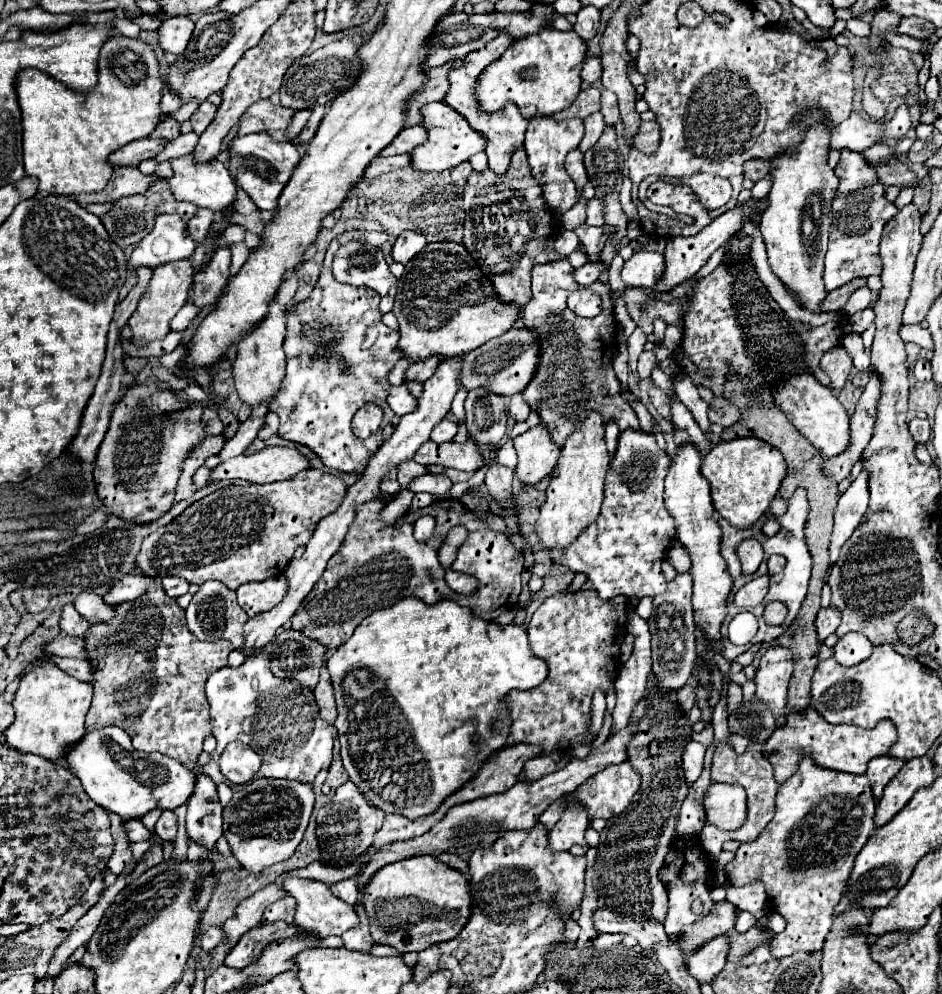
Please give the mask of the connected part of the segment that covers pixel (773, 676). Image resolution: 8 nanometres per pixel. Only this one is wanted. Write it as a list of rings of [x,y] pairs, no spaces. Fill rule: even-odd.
[[[769,646],[761,656],[755,674],[757,696],[769,704],[779,726],[787,720],[787,695],[792,673],[793,656],[789,648]]]

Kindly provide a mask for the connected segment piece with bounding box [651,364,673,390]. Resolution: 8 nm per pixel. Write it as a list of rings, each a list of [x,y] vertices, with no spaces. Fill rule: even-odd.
[[[659,364],[655,366],[655,370],[653,370],[653,374],[651,374],[651,380],[657,384],[657,386],[661,386],[661,388],[665,388],[665,390],[669,390],[671,386],[673,386],[673,382],[671,382],[671,378],[659,368]]]

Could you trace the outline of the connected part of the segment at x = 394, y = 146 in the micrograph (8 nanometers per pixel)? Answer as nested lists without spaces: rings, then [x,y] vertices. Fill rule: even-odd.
[[[413,126],[413,128],[405,128],[397,134],[397,138],[393,138],[393,142],[389,146],[385,146],[379,156],[393,156],[393,154],[409,154],[417,144],[423,144],[425,140],[425,128]]]

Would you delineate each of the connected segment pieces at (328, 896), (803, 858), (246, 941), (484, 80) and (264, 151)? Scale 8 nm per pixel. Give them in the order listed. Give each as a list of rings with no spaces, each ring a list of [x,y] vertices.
[[[287,878],[287,880],[283,880],[281,890],[287,890],[287,894],[295,898],[295,902],[297,902],[295,924],[301,930],[309,930],[309,932],[319,934],[319,938],[327,938],[327,936],[341,936],[343,932],[357,926],[355,908],[345,904],[343,900],[337,900],[337,896],[331,894],[331,890],[325,882],[305,880],[305,878]]]
[[[803,756],[797,774],[793,774],[789,782],[779,786],[775,818],[771,820],[769,828],[765,828],[765,832],[761,832],[761,836],[755,842],[741,844],[733,862],[725,866],[727,880],[733,886],[745,886],[755,880],[761,880],[769,896],[771,908],[785,918],[787,922],[785,930],[779,936],[771,938],[773,956],[781,958],[797,950],[807,954],[821,952],[825,936],[829,934],[831,928],[833,908],[839,904],[845,892],[847,880],[853,870],[853,862],[861,852],[861,848],[865,846],[865,842],[875,832],[873,814],[875,814],[875,798],[867,776],[855,776],[855,774],[851,776],[827,768],[817,768],[809,760],[809,756]]]
[[[285,922],[251,928],[245,936],[241,936],[241,940],[233,948],[233,952],[229,952],[229,956],[225,958],[225,966],[243,970],[249,964],[253,964],[255,960],[259,960],[259,956],[267,944],[281,942],[281,940],[285,940],[285,936],[293,936],[297,930],[299,928],[289,928],[289,924],[285,924]]]
[[[541,28],[535,34],[515,40],[503,56],[477,82],[477,98],[487,112],[501,110],[507,102],[515,102],[521,114],[529,120],[535,114],[551,116],[569,108],[581,90],[581,68],[587,56],[587,42],[577,32],[559,32],[555,28]]]
[[[261,132],[261,134],[247,134],[235,138],[229,148],[229,160],[233,164],[233,170],[237,170],[241,188],[249,194],[249,198],[257,204],[257,208],[273,212],[277,208],[277,200],[285,184],[289,182],[295,166],[301,160],[301,154],[295,144],[275,142],[267,132]]]

